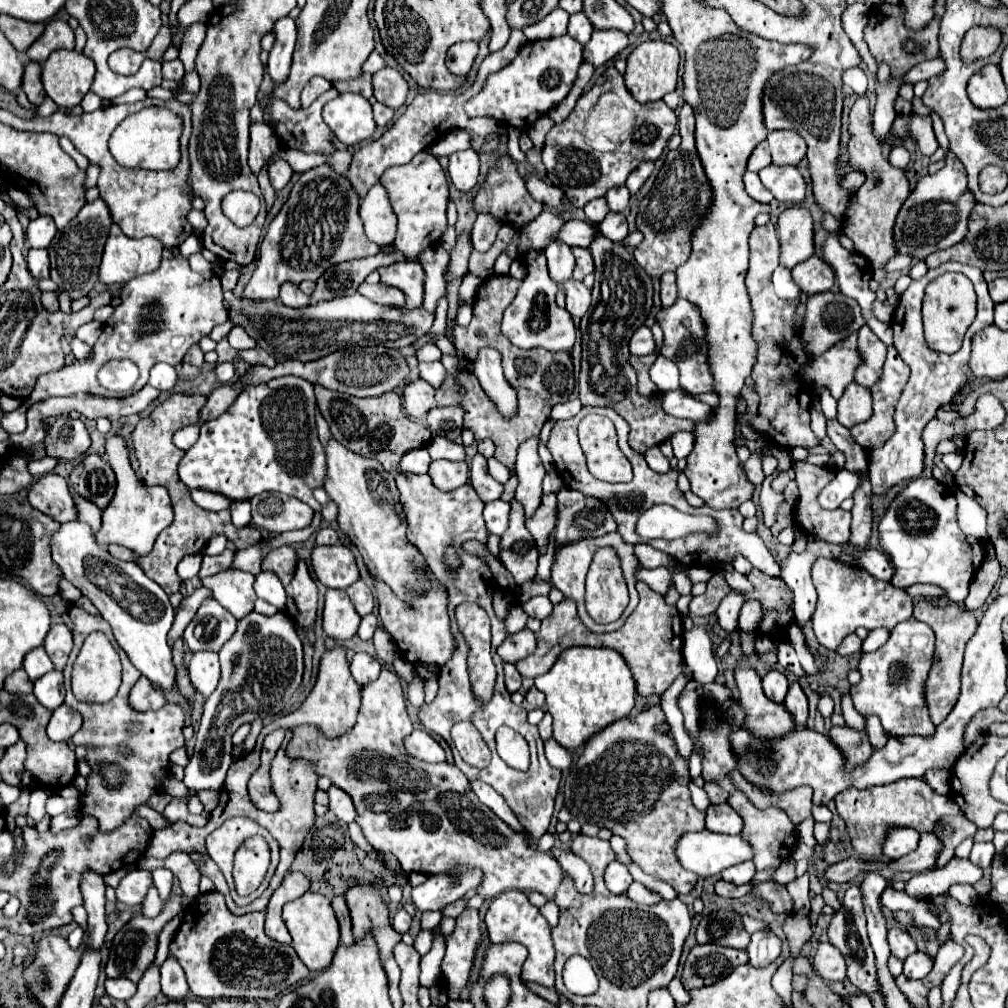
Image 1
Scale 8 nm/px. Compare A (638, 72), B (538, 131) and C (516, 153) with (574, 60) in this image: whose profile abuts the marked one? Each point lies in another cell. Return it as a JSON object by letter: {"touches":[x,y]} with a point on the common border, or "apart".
{"A":"apart","B":{"touches":[536,120]},"C":{"touches":[516,127]}}

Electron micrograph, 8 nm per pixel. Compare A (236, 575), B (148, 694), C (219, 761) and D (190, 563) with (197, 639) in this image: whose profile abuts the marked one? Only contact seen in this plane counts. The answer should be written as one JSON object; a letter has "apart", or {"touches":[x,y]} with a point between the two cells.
{"A":{"touches":[224,606]},"B":"apart","C":{"touches":[229,637]},"D":"apart"}

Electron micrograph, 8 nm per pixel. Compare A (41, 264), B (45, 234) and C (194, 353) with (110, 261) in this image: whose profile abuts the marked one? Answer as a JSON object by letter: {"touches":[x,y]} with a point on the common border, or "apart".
{"A":"apart","B":"apart","C":"apart"}

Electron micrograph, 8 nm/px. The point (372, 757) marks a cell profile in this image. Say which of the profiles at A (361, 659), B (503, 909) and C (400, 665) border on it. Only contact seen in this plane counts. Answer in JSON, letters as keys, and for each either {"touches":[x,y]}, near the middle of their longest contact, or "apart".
{"A":{"touches":[376,678]},"B":{"touches":[509,890]},"C":{"touches":[398,675]}}

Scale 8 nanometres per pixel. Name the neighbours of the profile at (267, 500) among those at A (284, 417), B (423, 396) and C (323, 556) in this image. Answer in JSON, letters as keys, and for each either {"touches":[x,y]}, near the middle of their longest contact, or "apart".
{"A":{"touches":[285,494]},"B":"apart","C":"apart"}

